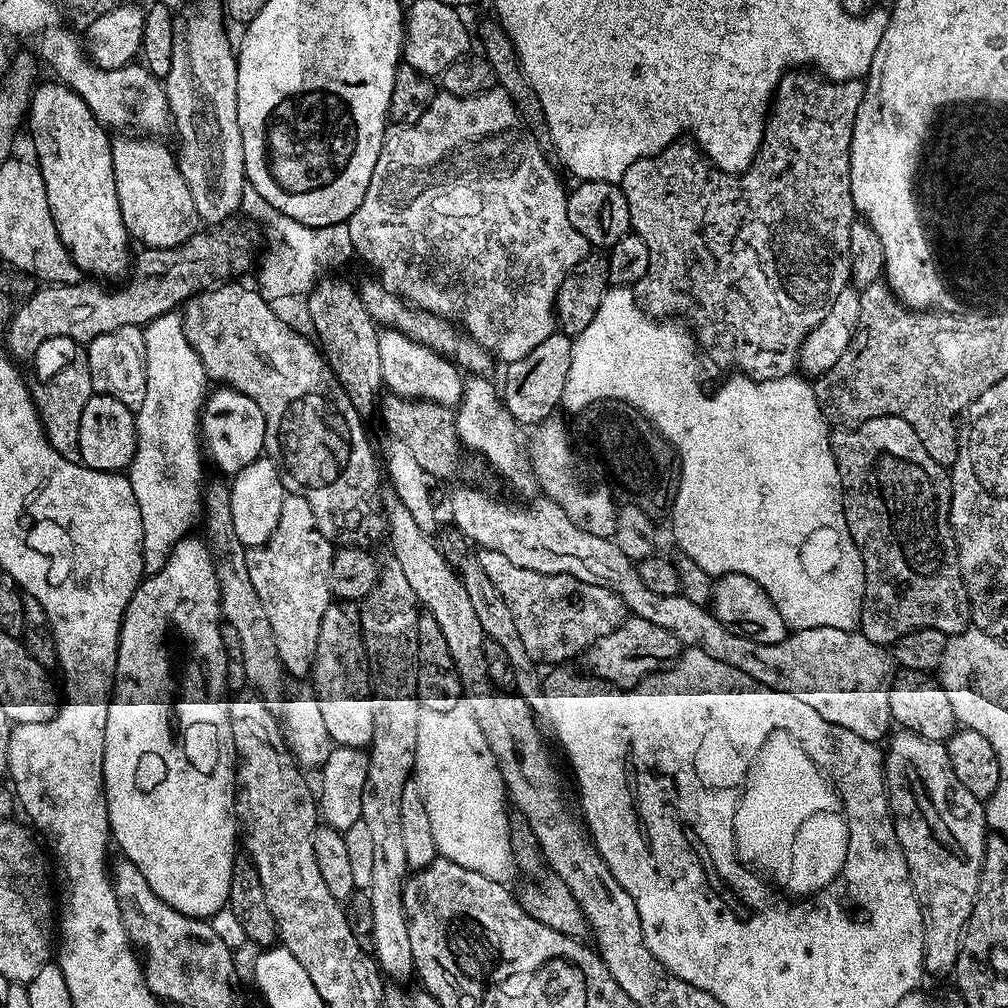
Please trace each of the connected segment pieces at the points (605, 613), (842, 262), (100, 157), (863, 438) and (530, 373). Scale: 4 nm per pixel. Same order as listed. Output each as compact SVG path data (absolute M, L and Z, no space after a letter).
M480 548L474 559L484 567L490 582L498 586L498 594L506 598L506 606L510 606L510 614L514 614L514 626L518 626L518 635L522 638L522 646L526 646L526 654L530 654L530 658L541 665L560 664L571 656L579 657L594 642L598 642L598 638L606 638L606 634L618 630L618 626L622 626L626 619L622 598L618 598L618 594L609 588L582 582L573 576L555 576L526 570L522 566L514 566L514 562L498 554L498 550L489 548Z
M789 70L778 82L760 149L745 172L737 174L718 170L692 142L671 144L658 154L634 162L634 166L626 170L622 187L630 206L631 231L640 236L642 242L646 242L646 250L650 250L648 273L638 285L640 307L653 318L679 318L687 322L699 347L703 351L705 348L722 367L732 368L728 370L735 370L753 380L789 379L797 371L802 342L822 322L822 318L830 314L834 298L838 298L838 294L842 294L842 290L850 284L850 226L858 212L850 194L850 142L854 134L854 118L858 114L858 106L862 106L863 93L863 79L826 80L808 70Z
M40 82L33 88L26 117L26 132L28 128L29 134L32 135L32 148L36 151L34 163L39 166L46 182L46 202L50 206L58 238L81 273L88 275L89 272L92 275L89 277L92 278L120 275L123 277L130 268L130 237L122 222L122 210L118 206L109 129L98 123L90 106L86 106L86 102L73 88L59 82L51 83Z
M897 416L874 418L870 422L859 424L856 428L833 431L830 439L832 442L832 457L835 458L840 471L840 485L844 487L846 526L850 530L850 538L854 538L854 542L858 546L860 557L864 563L864 608L860 611L859 631L863 632L866 638L870 638L870 642L885 646L891 646L906 634L923 628L942 630L949 637L956 636L959 632L964 631L965 628L969 627L972 619L972 607L968 601L964 580L960 577L956 539L948 521L948 511L952 501L949 473L941 464L934 462L934 458L930 458L930 454L926 454L926 446L922 446L922 442L918 442L918 434L914 434L914 426L910 426L910 422L902 422L902 418Z
M553 331L526 358L518 358L507 365L508 373L502 384L502 399L504 408L511 414L517 425L539 425L541 420L547 419L561 407L560 399L566 386L566 374L570 374L570 354L572 353L573 337L563 332Z

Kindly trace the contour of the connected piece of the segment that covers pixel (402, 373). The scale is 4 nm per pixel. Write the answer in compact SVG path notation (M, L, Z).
M381 327L378 331L378 362L382 366L383 387L391 395L411 400L429 400L455 409L464 396L465 377L451 360L432 348L412 340L397 328Z

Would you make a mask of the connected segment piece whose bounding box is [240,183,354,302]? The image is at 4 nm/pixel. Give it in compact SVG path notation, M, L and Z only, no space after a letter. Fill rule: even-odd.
M245 183L242 190L240 212L248 215L247 219L253 225L261 224L264 234L268 238L268 249L264 257L259 257L258 267L255 269L255 287L261 296L269 302L284 300L287 296L300 296L312 291L318 281L331 268L344 264L348 259L353 259L354 253L350 242L350 230L347 223L331 224L330 226L306 226L270 206L254 186ZM256 223L256 224L255 224ZM260 264L260 269L259 268ZM324 272L324 273L323 273Z

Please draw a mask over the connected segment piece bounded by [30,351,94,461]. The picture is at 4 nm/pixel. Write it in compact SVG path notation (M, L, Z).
M83 351L76 352L69 358L49 380L41 384L32 384L30 391L32 401L36 403L36 412L40 415L40 425L44 428L46 438L58 454L67 460L80 460L80 447L78 446L78 430L82 426L82 410L86 402L94 395L88 357Z

